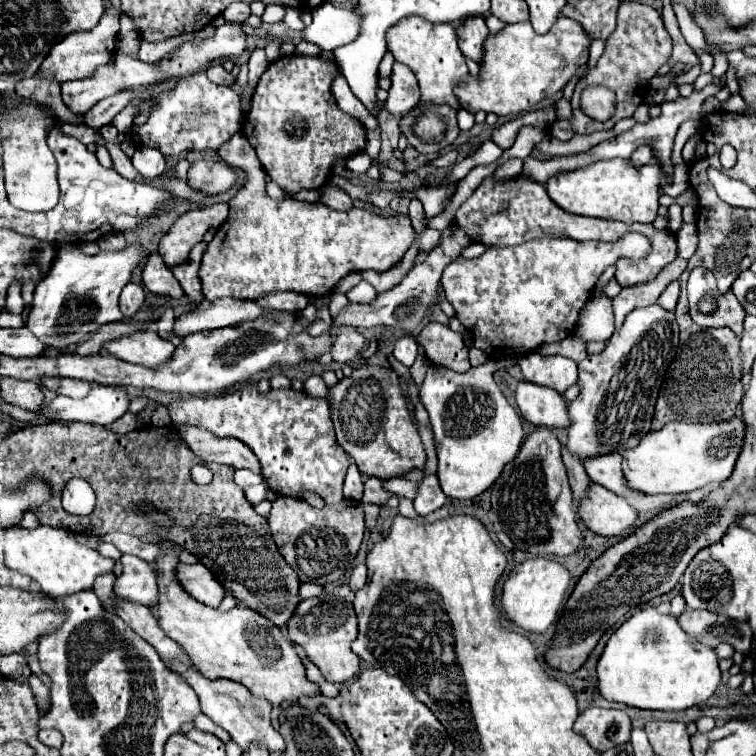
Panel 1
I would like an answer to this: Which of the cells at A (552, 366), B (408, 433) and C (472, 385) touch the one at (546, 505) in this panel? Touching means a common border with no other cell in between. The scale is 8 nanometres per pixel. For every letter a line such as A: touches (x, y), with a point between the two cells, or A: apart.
A: apart
B: apart
C: touches (509, 461)

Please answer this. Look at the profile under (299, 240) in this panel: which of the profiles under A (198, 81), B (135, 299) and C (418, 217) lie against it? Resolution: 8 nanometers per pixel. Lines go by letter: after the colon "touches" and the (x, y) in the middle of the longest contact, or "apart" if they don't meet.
A: touches (226, 140)
B: apart
C: touches (411, 223)

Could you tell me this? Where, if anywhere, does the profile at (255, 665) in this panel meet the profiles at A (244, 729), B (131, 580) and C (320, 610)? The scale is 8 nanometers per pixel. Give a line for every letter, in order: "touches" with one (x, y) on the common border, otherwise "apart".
A: touches (232, 681)
B: touches (157, 586)
C: touches (287, 636)

